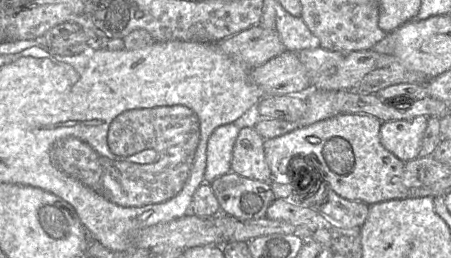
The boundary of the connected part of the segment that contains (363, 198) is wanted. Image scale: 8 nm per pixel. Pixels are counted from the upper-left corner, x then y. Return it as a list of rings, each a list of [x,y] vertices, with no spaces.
[[[340,113],[307,127],[295,129],[282,136],[265,139],[265,158],[272,174],[272,180],[282,185],[289,184],[292,189],[294,186],[306,188],[294,177],[293,168],[289,169],[293,158],[303,158],[313,170],[316,168],[320,179],[325,181],[337,195],[344,199],[372,205],[389,200],[408,198],[409,188],[405,187],[402,181],[405,163],[381,144],[381,124],[382,121],[372,115]]]

